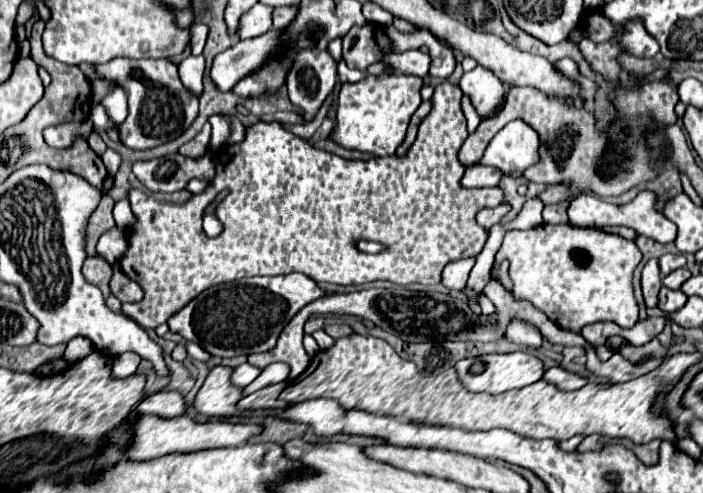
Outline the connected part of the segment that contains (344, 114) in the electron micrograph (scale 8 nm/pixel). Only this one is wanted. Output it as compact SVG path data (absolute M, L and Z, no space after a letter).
M401 73L385 77L367 77L359 83L343 83L337 103L337 125L329 133L329 139L345 149L357 149L379 157L393 155L405 139L411 115L421 103L421 85L421 77Z

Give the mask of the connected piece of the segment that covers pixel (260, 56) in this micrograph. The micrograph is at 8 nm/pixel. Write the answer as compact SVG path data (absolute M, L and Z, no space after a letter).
M271 29L261 37L237 41L227 51L219 53L211 65L211 81L219 91L229 91L239 79L261 67L271 53L279 51L279 29Z

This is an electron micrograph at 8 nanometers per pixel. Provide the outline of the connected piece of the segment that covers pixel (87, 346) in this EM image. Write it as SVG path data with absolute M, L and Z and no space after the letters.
M75 337L73 341L67 343L67 349L65 349L63 359L65 359L67 363L75 363L75 361L87 357L87 355L93 353L93 351L95 351L95 347L93 347L93 343L91 343L87 337Z

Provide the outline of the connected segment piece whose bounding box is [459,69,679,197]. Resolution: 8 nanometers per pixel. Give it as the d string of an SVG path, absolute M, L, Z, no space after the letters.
M657 69L653 75L649 75L649 83L643 83L635 91L621 91L621 93L617 93L615 95L615 105L619 109L619 119L607 129L605 135L597 135L595 133L595 117L583 105L567 105L561 99L547 99L543 93L539 93L537 89L531 89L531 87L511 87L509 89L509 95L507 95L507 103L501 109L501 113L497 117L489 119L489 121L481 121L481 125L477 127L477 131L473 135L469 135L465 139L465 143L463 143L463 147L459 149L459 159L461 159L463 165L473 165L473 163L479 162L491 141L491 137L505 123L509 123L511 119L523 119L533 129L537 129L537 133L541 137L541 149L539 149L541 161L537 165L529 167L523 173L529 181L535 181L535 183L567 183L567 185L571 185L573 191L579 191L579 189L589 187L589 189L593 189L595 193L599 193L603 197L621 195L627 189L631 189L633 185L639 185L641 181L649 181L649 179L655 177L657 163L653 163L653 153L645 147L645 141L643 141L643 129L645 129L645 125L649 125L651 121L661 123L661 125L675 123L677 121L675 111L673 111L673 107L679 101L677 87L673 83L663 83L663 77L665 75L667 75L665 69Z

